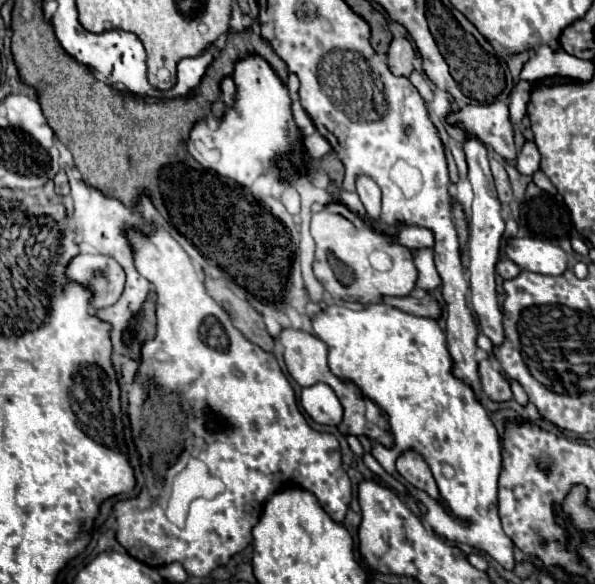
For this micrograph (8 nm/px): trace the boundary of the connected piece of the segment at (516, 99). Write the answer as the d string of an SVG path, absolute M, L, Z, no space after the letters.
M519 80L517 82L515 92L511 94L511 100L509 100L509 116L511 116L511 122L513 124L521 124L521 120L525 116L527 102L529 102L531 88L533 88L531 82L525 82L525 80Z

